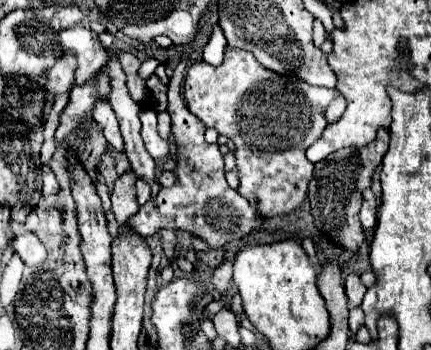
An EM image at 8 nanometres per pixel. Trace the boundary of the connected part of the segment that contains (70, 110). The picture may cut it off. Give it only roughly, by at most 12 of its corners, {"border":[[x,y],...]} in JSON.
{"border":[[107,65],[91,83],[71,87],[55,133],[65,135],[89,125],[95,103],[109,101]]}

